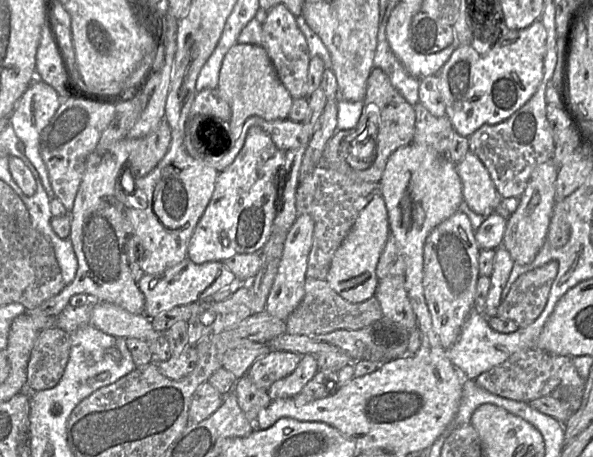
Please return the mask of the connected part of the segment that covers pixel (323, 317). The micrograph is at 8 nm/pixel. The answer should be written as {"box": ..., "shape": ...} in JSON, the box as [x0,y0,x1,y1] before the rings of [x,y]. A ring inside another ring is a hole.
{"box":[286,278,383,335],"shape":[[[313,278],[305,280],[305,295],[286,320],[286,334],[319,335],[336,330],[359,330],[383,317],[376,297],[361,303],[350,303],[337,294],[327,281]]]}

